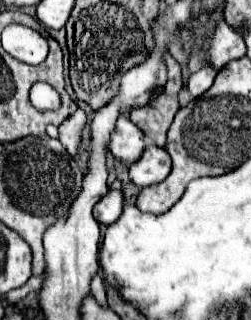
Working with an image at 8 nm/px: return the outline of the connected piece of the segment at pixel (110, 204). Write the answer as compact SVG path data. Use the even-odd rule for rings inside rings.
M109 190L101 198L101 202L95 206L93 216L95 216L95 220L99 224L109 226L109 224L113 224L121 216L121 212L123 212L123 194L117 192L117 190Z

